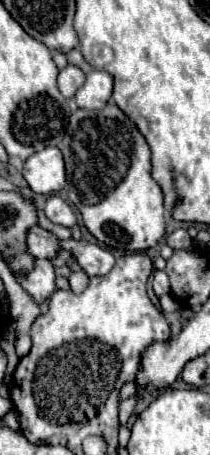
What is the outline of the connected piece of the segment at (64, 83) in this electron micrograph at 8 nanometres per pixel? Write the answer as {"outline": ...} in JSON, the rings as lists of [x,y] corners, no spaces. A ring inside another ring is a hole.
{"outline":[[[67,65],[65,69],[59,71],[57,83],[59,83],[59,91],[65,97],[73,97],[75,91],[85,83],[85,73],[77,65]]]}

